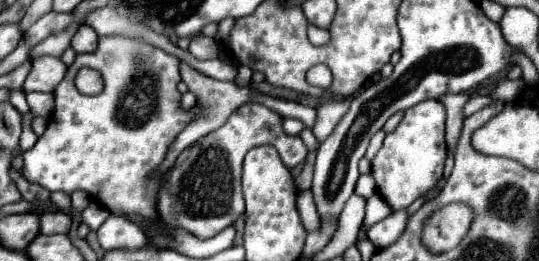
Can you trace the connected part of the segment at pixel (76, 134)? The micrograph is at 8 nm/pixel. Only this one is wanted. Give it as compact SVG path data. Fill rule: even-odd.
M118 35L100 37L94 53L88 57L76 55L76 61L68 67L66 77L58 85L58 95L54 91L54 123L48 123L36 145L22 153L24 177L42 185L50 193L62 191L72 195L74 191L86 191L110 211L140 213L148 219L158 219L156 191L160 177L154 175L154 169L164 161L168 145L198 113L198 107L190 111L180 109L180 93L176 89L180 83L178 65L180 61L174 55L168 55L162 49L146 45L138 39ZM82 67L100 71L104 89L98 95L82 95L74 87L74 77ZM146 75L156 80L156 107L148 121L130 127L118 117L120 102L124 94L130 92L132 82Z

